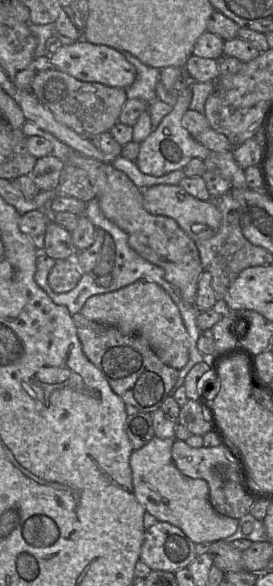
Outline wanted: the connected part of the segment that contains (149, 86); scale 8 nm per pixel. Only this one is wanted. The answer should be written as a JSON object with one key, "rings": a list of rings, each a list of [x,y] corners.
{"rings":[[[120,51],[126,59],[135,66],[137,75],[135,81],[124,88],[128,98],[140,98],[152,102],[156,100],[156,85],[160,69],[143,64],[138,58],[127,51]]]}

